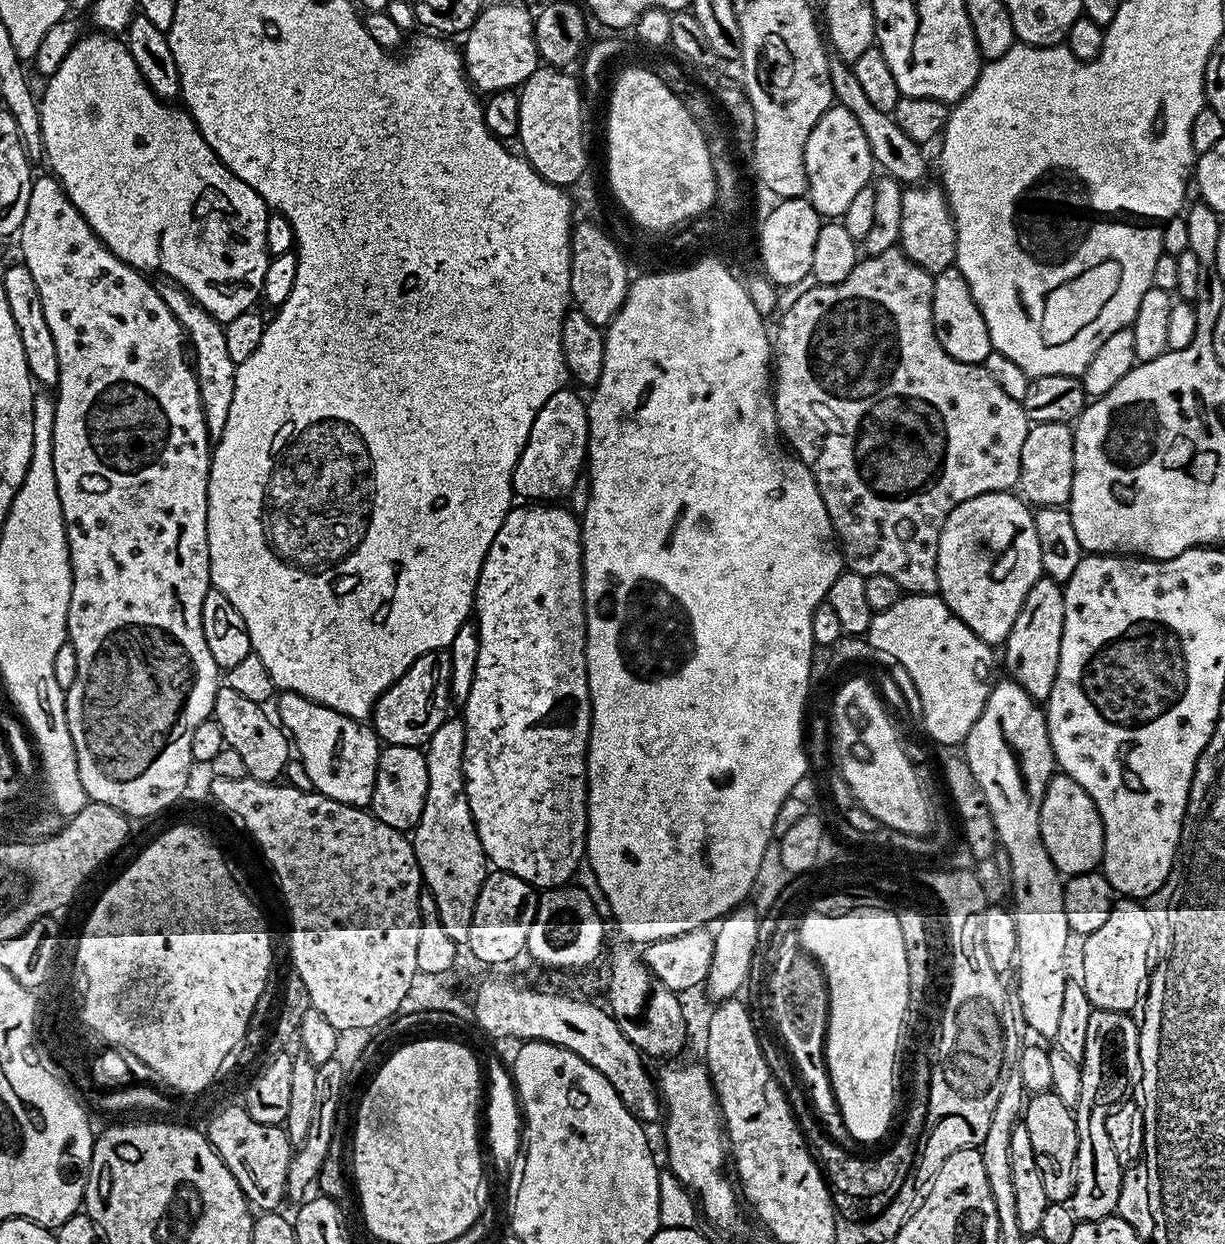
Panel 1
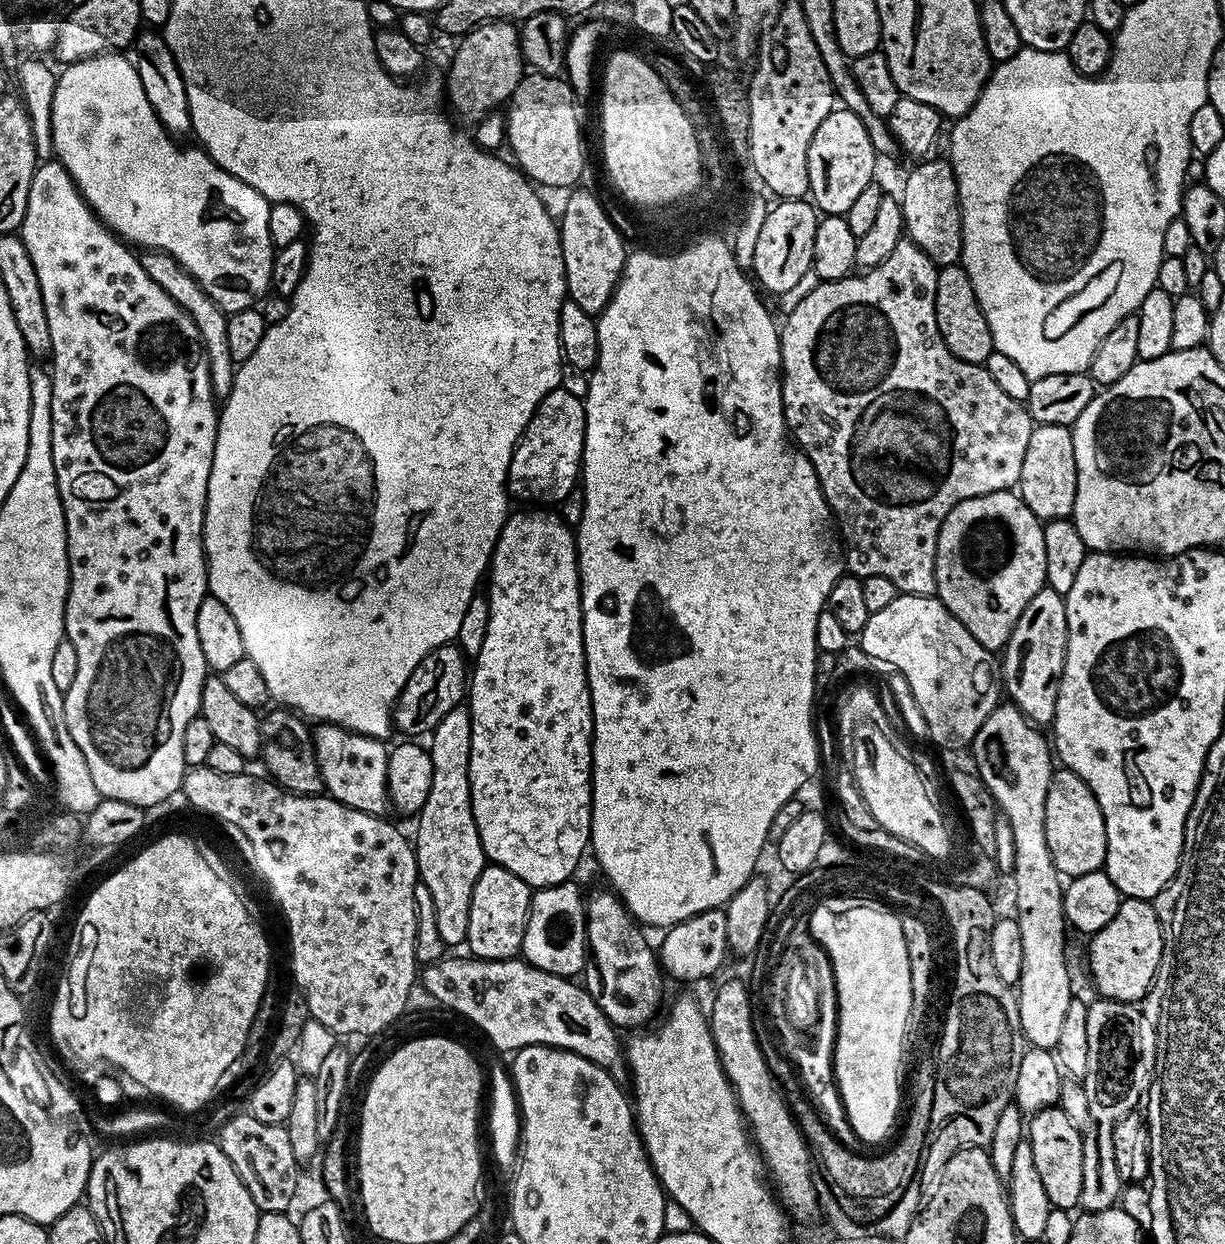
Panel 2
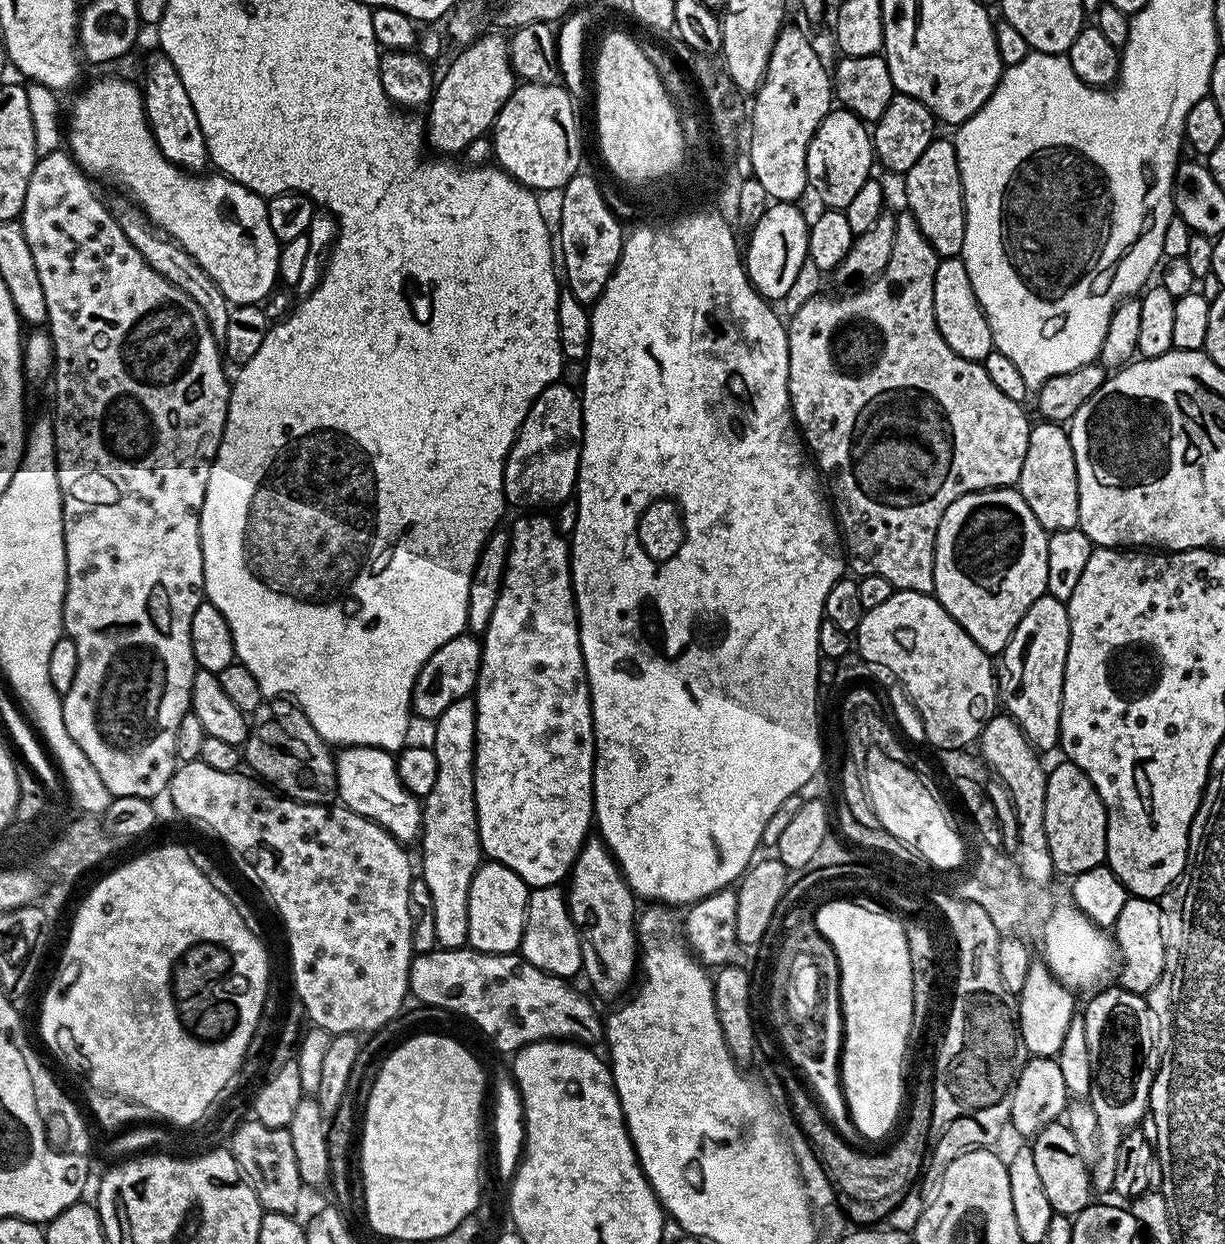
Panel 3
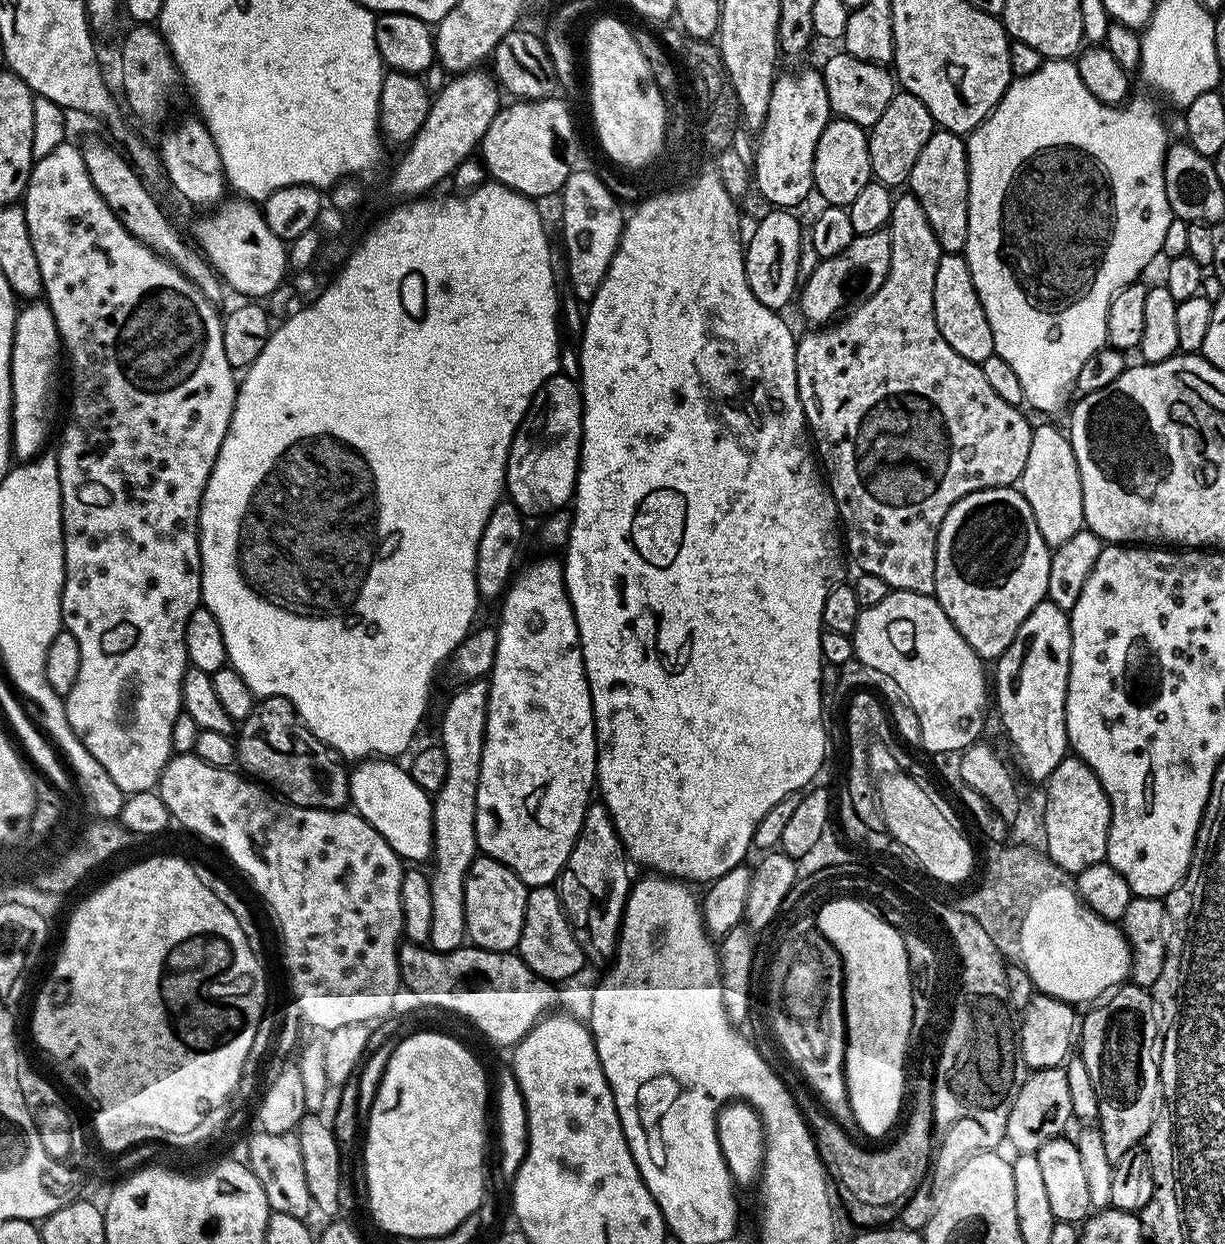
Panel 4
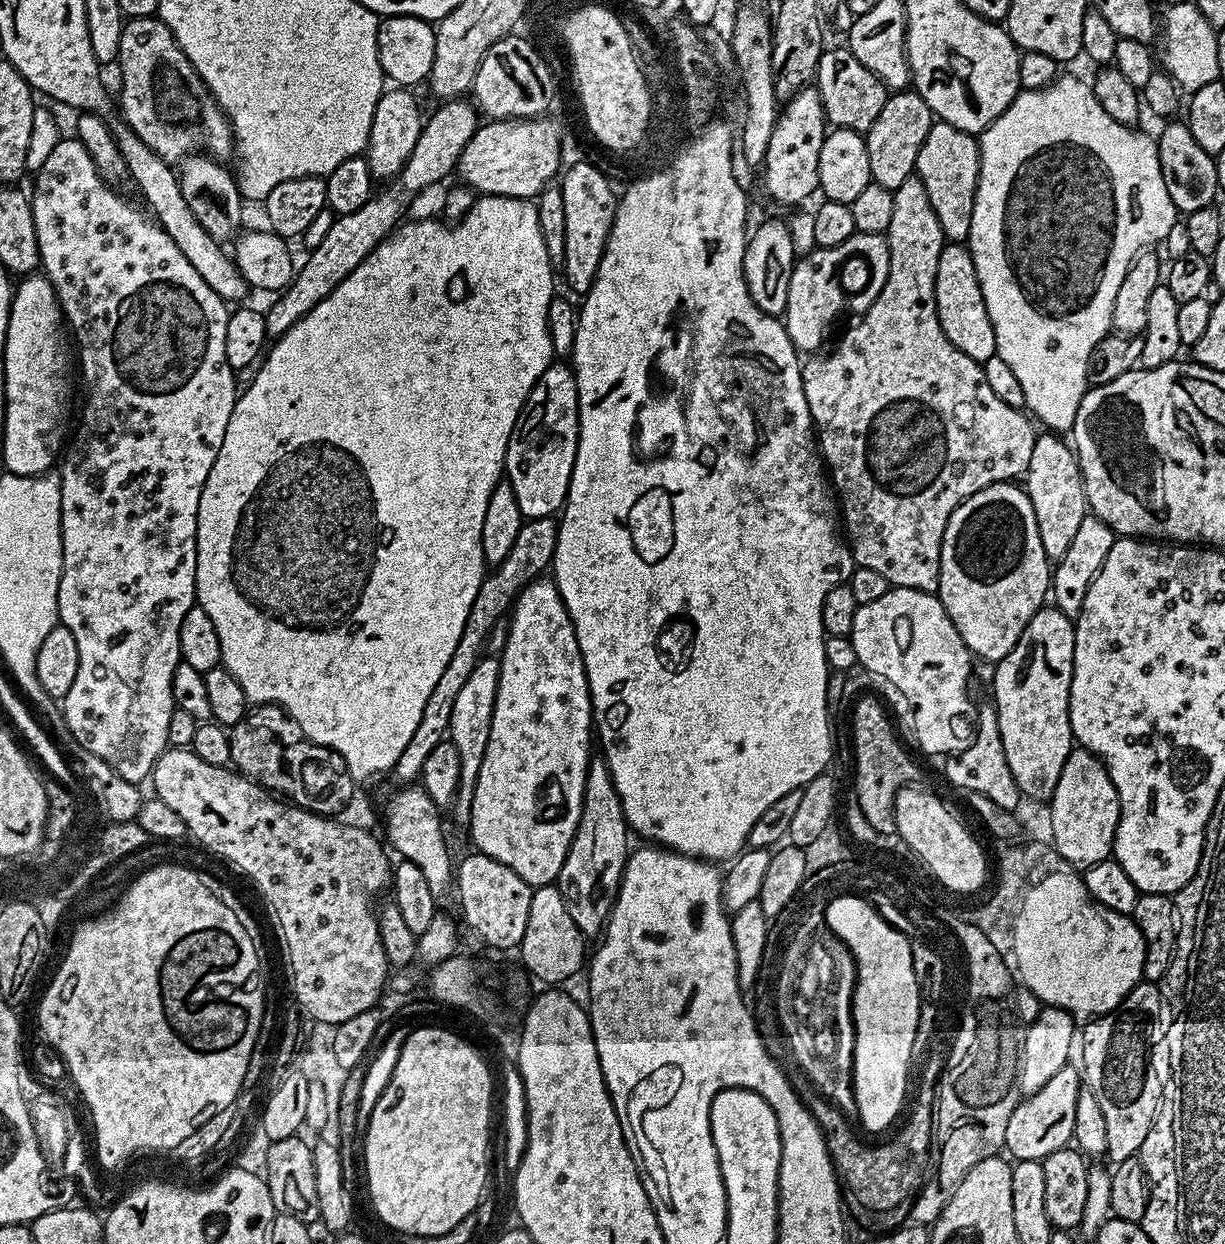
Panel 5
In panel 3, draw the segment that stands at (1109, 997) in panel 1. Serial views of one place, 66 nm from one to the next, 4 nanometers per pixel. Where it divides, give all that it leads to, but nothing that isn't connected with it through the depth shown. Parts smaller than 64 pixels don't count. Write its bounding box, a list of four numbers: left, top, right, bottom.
[1114,896,1169,994]

